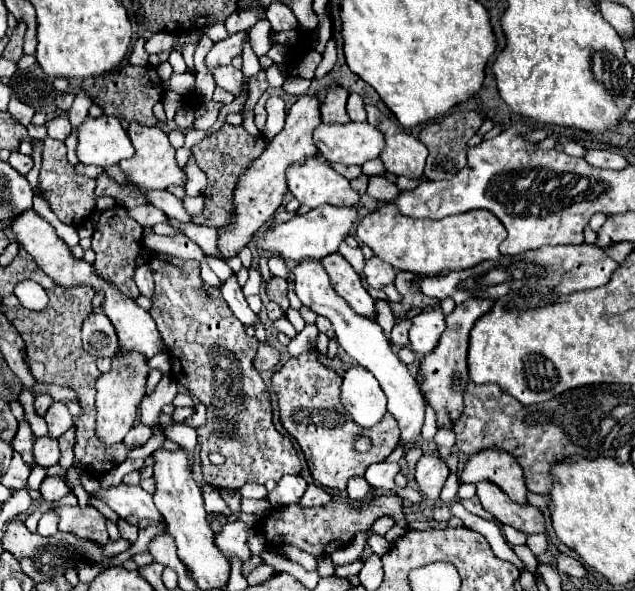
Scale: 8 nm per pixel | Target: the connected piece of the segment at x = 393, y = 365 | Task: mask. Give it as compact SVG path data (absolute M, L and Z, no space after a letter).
M315 259L301 261L291 273L293 273L295 291L297 291L297 297L301 299L301 303L311 307L319 315L325 315L333 323L335 335L339 339L339 345L345 349L345 353L351 355L359 365L369 369L375 375L375 379L379 381L379 385L389 401L387 411L395 417L399 431L401 431L397 445L399 447L413 445L421 437L421 427L423 427L423 419L425 419L425 397L423 397L415 377L409 373L407 365L401 363L399 357L395 355L395 351L391 349L381 325L377 321L371 321L371 319L365 319L365 317L353 313L353 309L349 309L349 305L333 293L329 275L325 273L325 267L321 265L321 261L315 261Z

